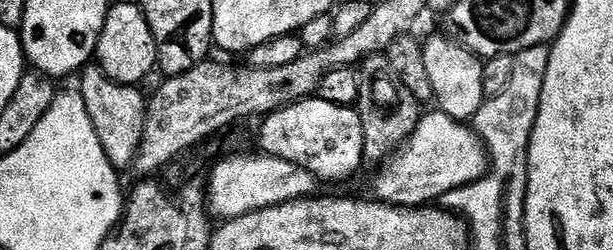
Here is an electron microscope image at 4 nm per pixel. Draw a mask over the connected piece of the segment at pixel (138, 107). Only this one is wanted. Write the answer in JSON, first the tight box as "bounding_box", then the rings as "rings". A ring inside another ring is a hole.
{"bounding_box":[76,65,147,168],"rings":[[[90,65],[81,72],[82,80],[76,88],[87,107],[89,126],[93,134],[102,143],[105,158],[120,166],[129,168],[135,160],[142,142],[142,131],[146,121],[147,96],[138,92],[134,85],[115,83],[114,80],[103,75],[97,66]]]}

